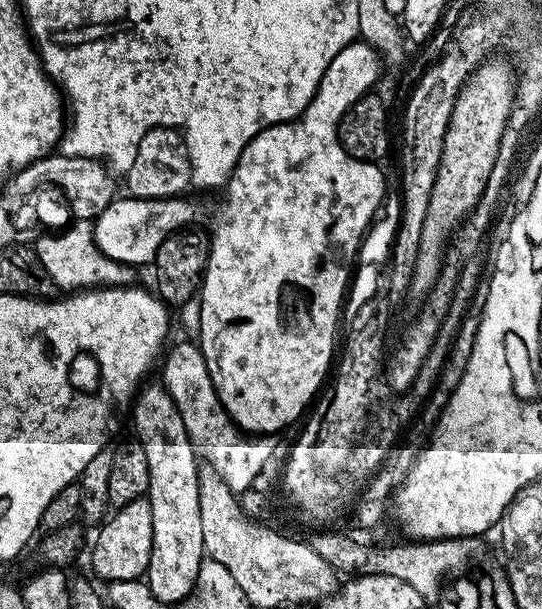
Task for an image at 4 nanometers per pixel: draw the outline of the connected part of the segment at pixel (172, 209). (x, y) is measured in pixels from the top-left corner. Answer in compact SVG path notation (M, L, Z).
M128 195L118 196L93 221L94 243L103 255L120 264L137 267L141 261L141 249L155 251L170 231L188 226L193 209L181 197L143 199Z

